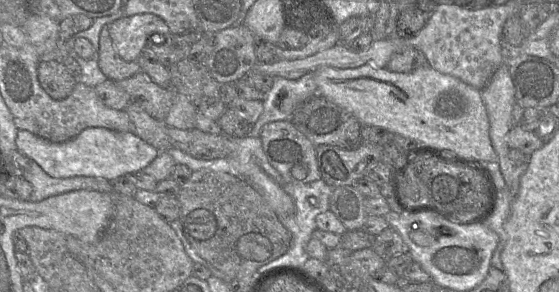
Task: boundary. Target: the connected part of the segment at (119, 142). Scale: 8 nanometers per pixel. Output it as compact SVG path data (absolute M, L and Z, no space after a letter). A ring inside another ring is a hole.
M102 127L86 128L73 139L63 143L50 142L29 131L18 130L16 147L21 154L35 161L51 177L86 176L105 178L109 181L143 170L159 153L157 148L132 132L118 132Z

